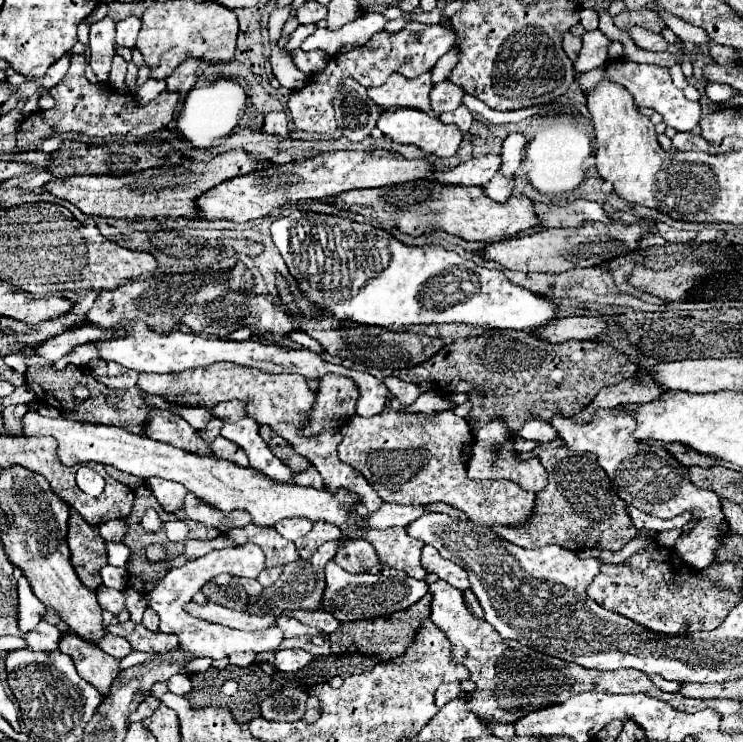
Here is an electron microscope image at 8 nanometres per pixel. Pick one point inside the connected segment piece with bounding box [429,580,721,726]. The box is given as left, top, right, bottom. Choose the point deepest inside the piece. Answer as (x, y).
(511, 680)

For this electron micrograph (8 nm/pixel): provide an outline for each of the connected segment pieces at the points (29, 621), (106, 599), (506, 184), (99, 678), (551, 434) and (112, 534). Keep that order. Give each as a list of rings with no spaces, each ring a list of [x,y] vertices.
[[[25,576],[17,582],[17,626],[21,632],[29,632],[37,626],[37,622],[43,618],[45,606],[41,600],[31,592],[31,586]]]
[[[99,586],[97,600],[99,600],[99,606],[111,614],[119,614],[121,610],[125,610],[125,596],[119,590]]]
[[[497,172],[493,176],[493,180],[483,184],[481,188],[483,188],[485,196],[489,196],[491,200],[495,200],[495,202],[507,202],[511,192],[513,192],[513,182],[515,182],[513,176],[503,176],[501,172]]]
[[[75,634],[63,636],[59,642],[59,650],[73,658],[77,674],[81,674],[81,678],[95,686],[103,696],[109,694],[111,684],[121,672],[117,658],[105,654],[103,650],[97,650],[97,646],[77,638]]]
[[[537,418],[535,420],[529,420],[521,428],[519,436],[525,438],[525,440],[533,440],[537,444],[549,444],[549,442],[553,442],[557,438],[553,426],[549,422],[545,422],[545,420],[537,420]]]
[[[109,520],[105,524],[99,526],[99,534],[103,540],[113,540],[113,542],[121,542],[125,536],[125,522],[119,520]]]

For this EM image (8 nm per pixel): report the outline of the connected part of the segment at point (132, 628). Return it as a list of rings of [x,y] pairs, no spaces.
[[[131,620],[117,626],[109,624],[107,632],[123,636],[125,640],[131,642],[133,650],[139,650],[139,652],[169,652],[169,650],[175,650],[179,644],[175,634],[163,634],[163,632],[155,634],[147,630],[143,624],[133,624]]]

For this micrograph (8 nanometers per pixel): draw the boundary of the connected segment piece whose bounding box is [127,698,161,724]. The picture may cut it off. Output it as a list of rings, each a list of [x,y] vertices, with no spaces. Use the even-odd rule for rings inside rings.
[[[149,698],[149,700],[145,700],[145,702],[141,702],[139,704],[139,708],[127,718],[127,724],[133,724],[133,722],[141,722],[141,720],[145,720],[145,718],[149,718],[155,710],[157,710],[157,706],[159,706],[161,702],[157,700],[157,698]]]

